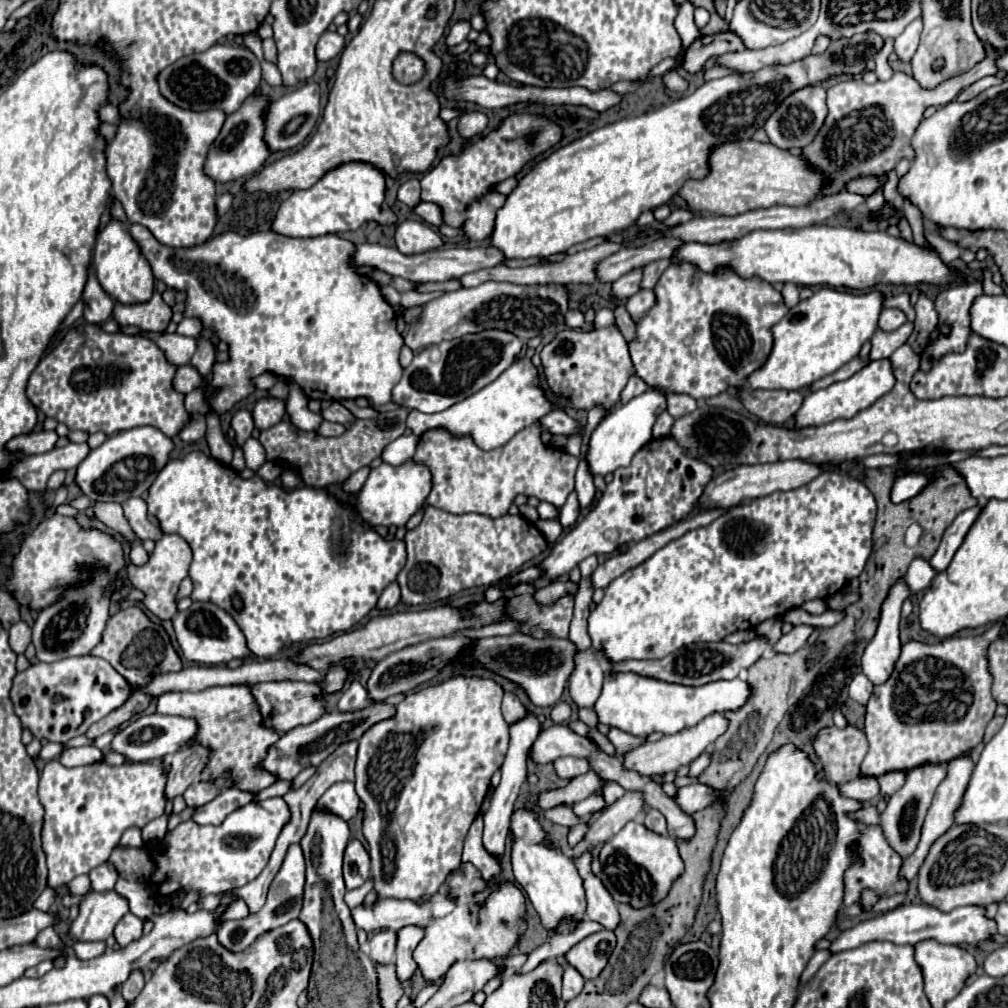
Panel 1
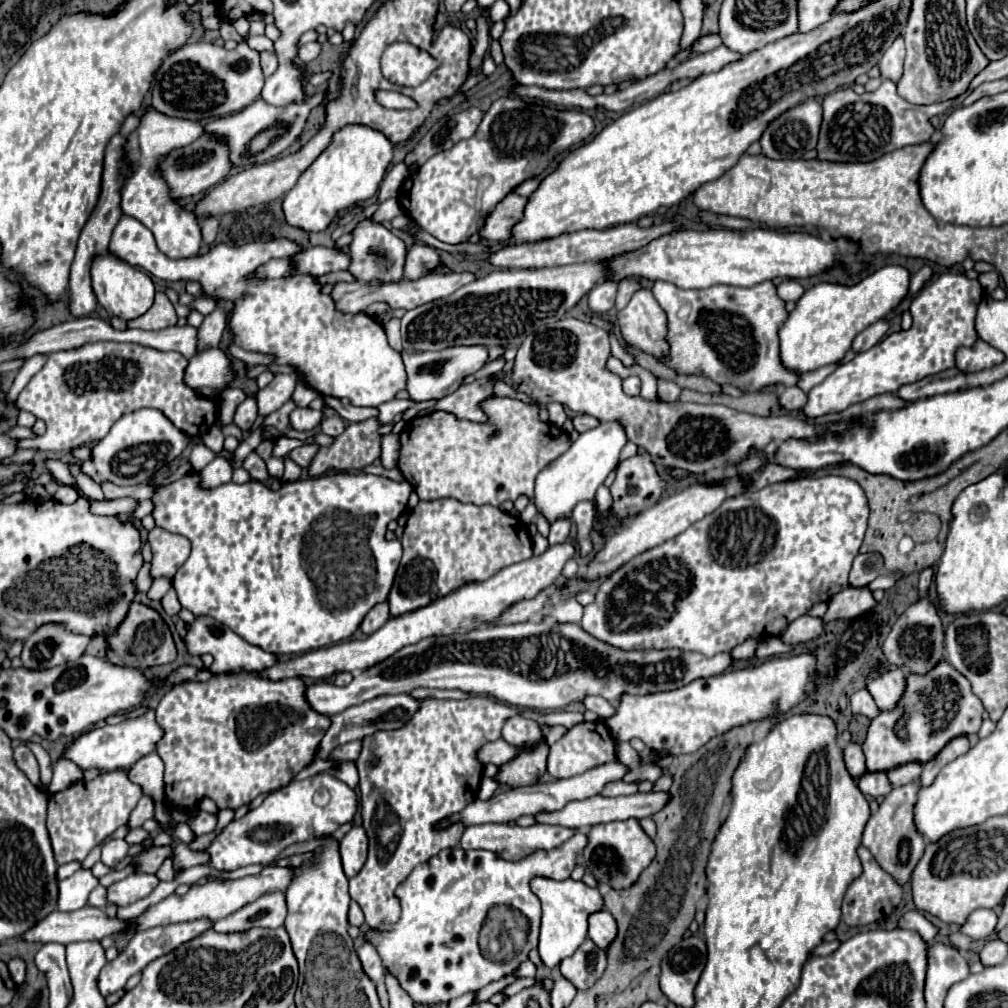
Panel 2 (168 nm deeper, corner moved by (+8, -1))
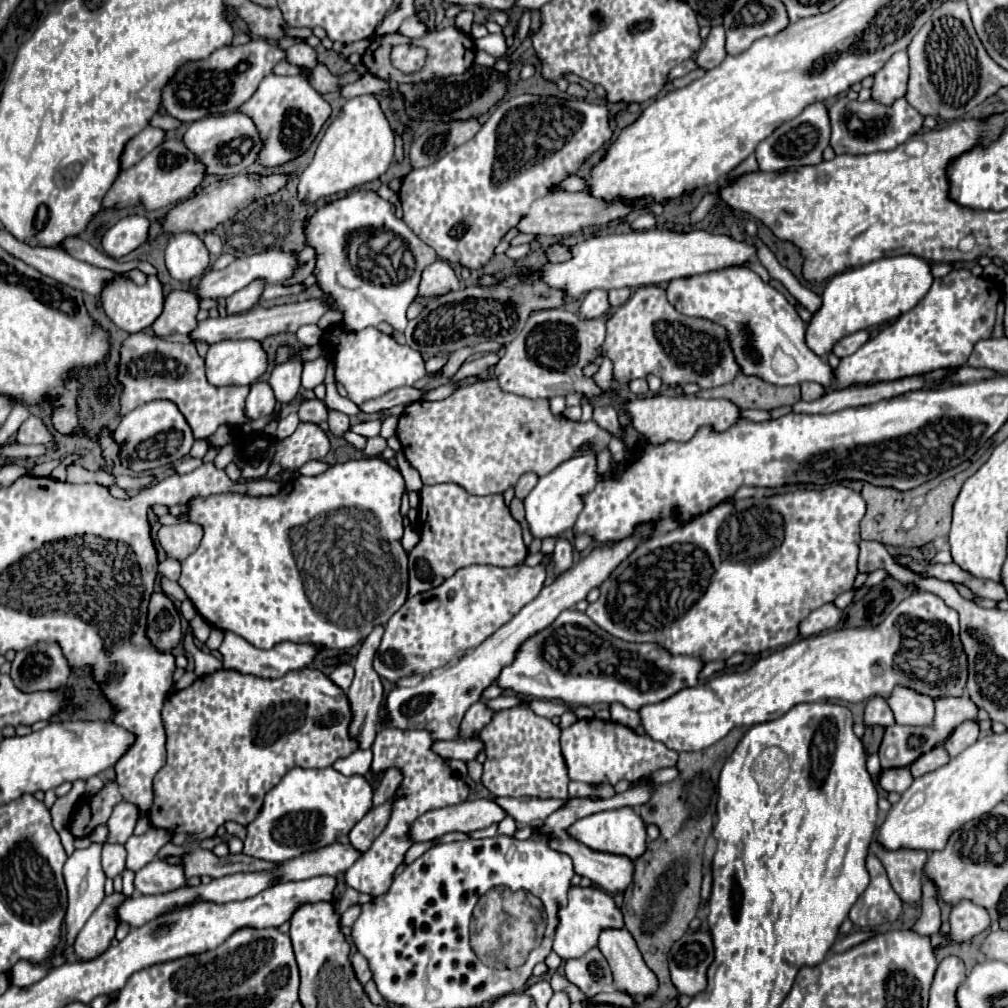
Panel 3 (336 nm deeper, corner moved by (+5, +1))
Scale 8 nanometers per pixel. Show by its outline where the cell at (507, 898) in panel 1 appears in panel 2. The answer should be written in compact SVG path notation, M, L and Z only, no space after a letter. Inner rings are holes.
M576 831L560 847L550 849L550 851L536 851L516 863L496 859L496 855L492 855L490 851L464 851L460 847L452 851L440 851L440 855L432 857L424 867L416 867L416 871L412 871L412 875L408 877L408 883L402 883L396 889L396 895L400 895L400 905L402 905L400 923L390 933L370 931L366 939L376 945L384 961L384 967L390 969L400 979L402 987L408 991L412 1001L434 1005L440 1001L450 1001L454 997L460 997L462 993L468 993L468 991L478 991L490 981L496 981L512 973L522 961L526 961L528 951L536 949L538 929L540 929L540 901L530 891L530 879L536 875L544 875L558 881L568 879L586 845L588 845L588 835L582 831ZM498 905L512 907L528 919L528 943L524 945L520 955L516 955L516 959L510 959L508 963L492 963L484 959L478 945L480 927L484 927L484 919L488 917L488 911Z

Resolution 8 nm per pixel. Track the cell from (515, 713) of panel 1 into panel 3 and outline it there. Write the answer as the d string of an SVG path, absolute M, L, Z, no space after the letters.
M527 705L501 709L479 731L479 741L487 755L483 763L481 783L501 797L539 797L539 799L567 799L567 765L559 747L561 729L549 719L535 715Z

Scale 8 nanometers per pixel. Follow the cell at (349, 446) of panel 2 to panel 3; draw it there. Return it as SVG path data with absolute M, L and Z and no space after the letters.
M373 437L373 439L369 439L369 443L367 443L367 447L365 447L365 455L367 457L377 457L377 455L381 455L381 451L387 447L387 441L383 439L383 437Z

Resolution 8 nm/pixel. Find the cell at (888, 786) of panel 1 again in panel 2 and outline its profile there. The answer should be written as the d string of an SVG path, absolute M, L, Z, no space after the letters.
M906 763L906 765L900 765L896 769L886 771L886 777L888 777L892 787L900 787L900 785L906 785L906 783L918 779L920 773L922 773L922 765L920 763Z

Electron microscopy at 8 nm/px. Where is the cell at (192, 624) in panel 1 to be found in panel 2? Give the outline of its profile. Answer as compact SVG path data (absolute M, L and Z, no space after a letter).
M200 615L196 617L192 623L186 623L186 649L190 655L200 657L210 653L214 657L214 665L212 665L212 673L242 673L242 671L262 671L264 667L270 667L272 663L276 663L276 655L262 651L256 645L246 643L240 635L236 635L230 627L224 627L220 621Z

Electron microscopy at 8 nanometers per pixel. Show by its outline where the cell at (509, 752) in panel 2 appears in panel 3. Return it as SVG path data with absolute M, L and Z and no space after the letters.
M457 739L457 741L435 741L431 749L441 757L453 757L461 761L471 761L477 757L479 751L483 751L481 741L475 739Z

